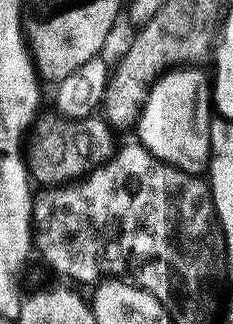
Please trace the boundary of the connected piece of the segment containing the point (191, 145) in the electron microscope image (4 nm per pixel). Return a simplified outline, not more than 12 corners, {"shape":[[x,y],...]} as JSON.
{"shape":[[198,68],[164,74],[137,141],[199,176],[210,165],[212,86]]}

